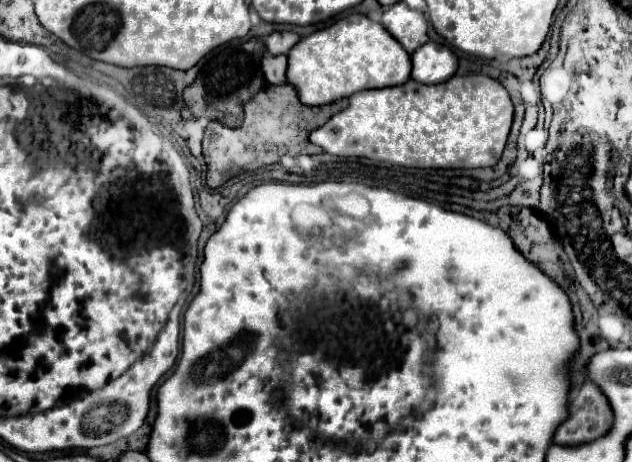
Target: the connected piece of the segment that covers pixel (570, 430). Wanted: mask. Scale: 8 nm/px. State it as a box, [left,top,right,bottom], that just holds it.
[554,382,612,446]

